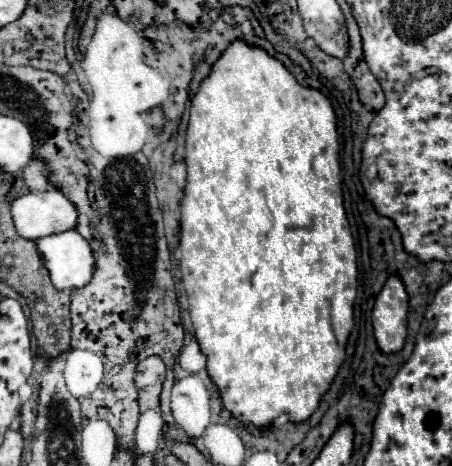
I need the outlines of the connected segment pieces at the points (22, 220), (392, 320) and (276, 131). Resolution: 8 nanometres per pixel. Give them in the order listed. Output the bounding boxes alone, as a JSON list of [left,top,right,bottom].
[[11,188,77,238],[373,274,409,354],[179,40,357,428]]

